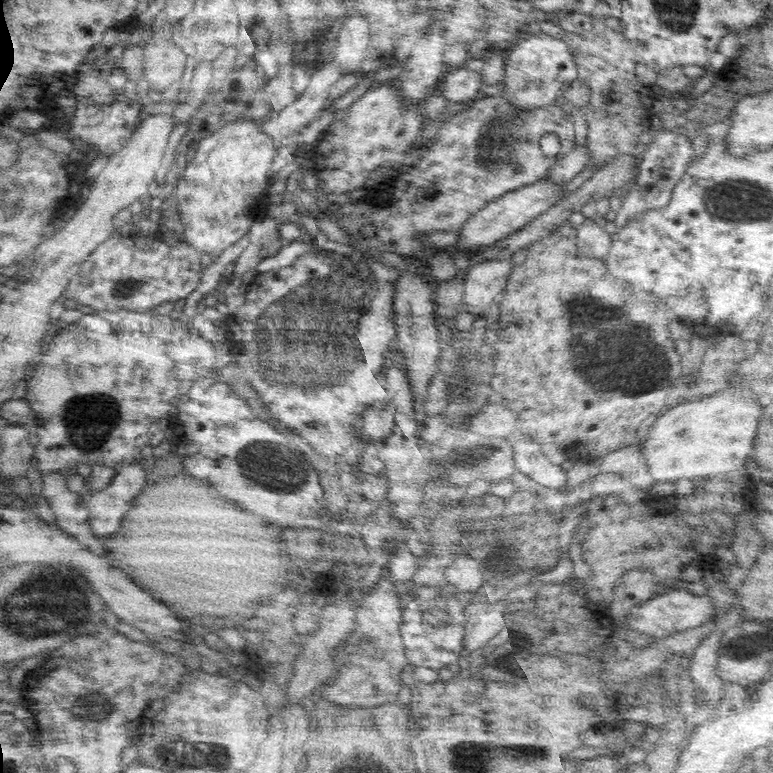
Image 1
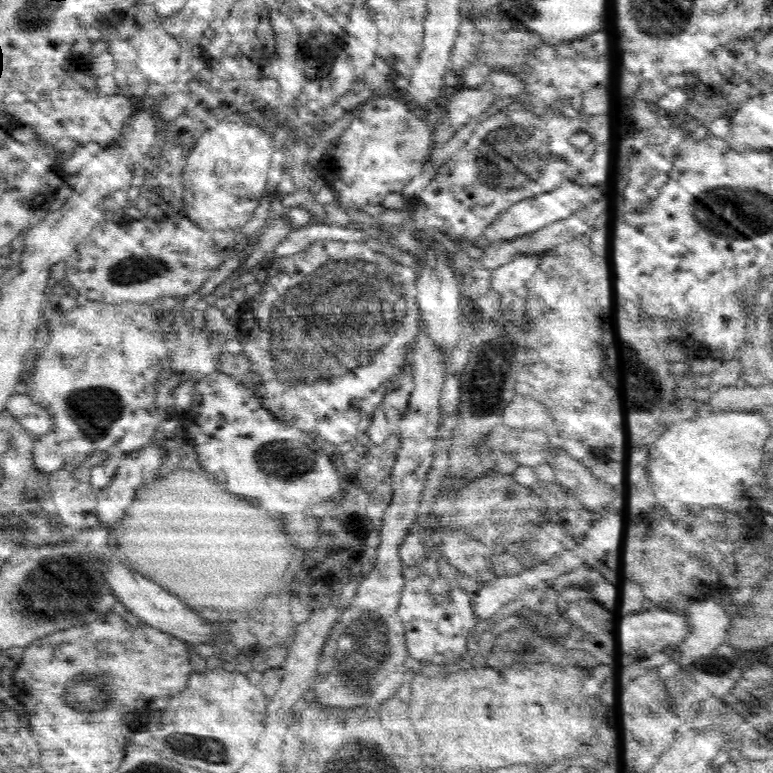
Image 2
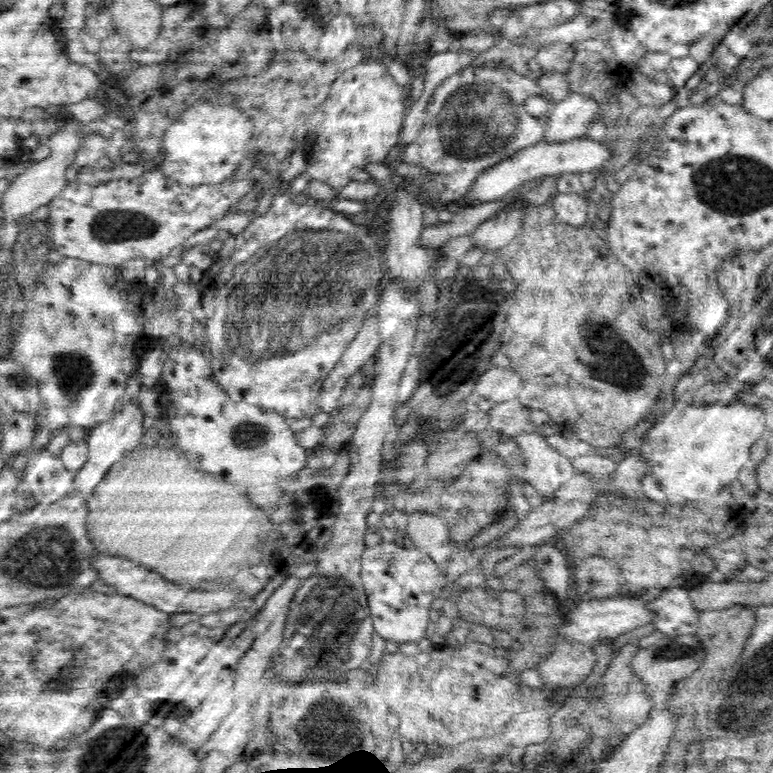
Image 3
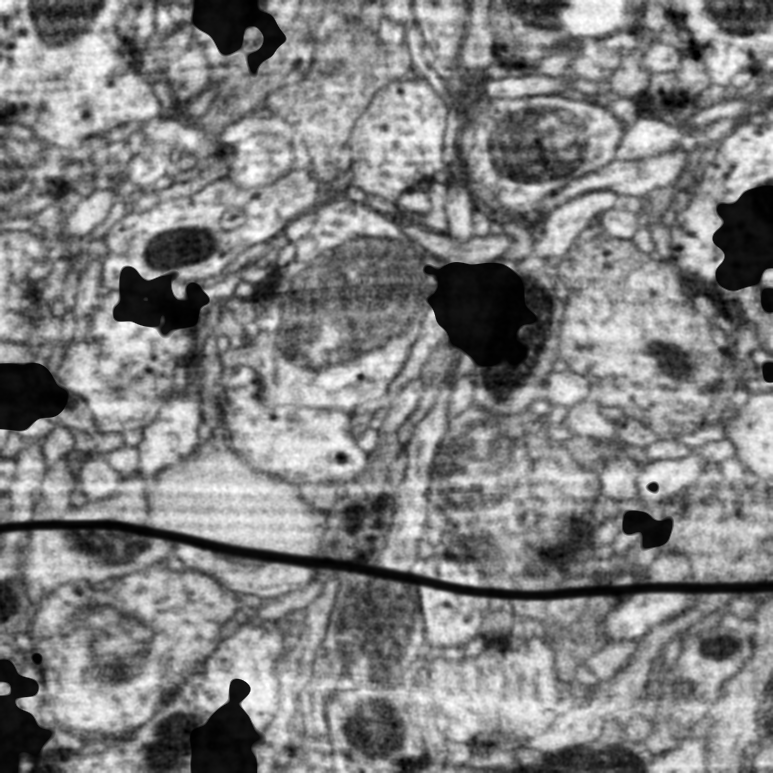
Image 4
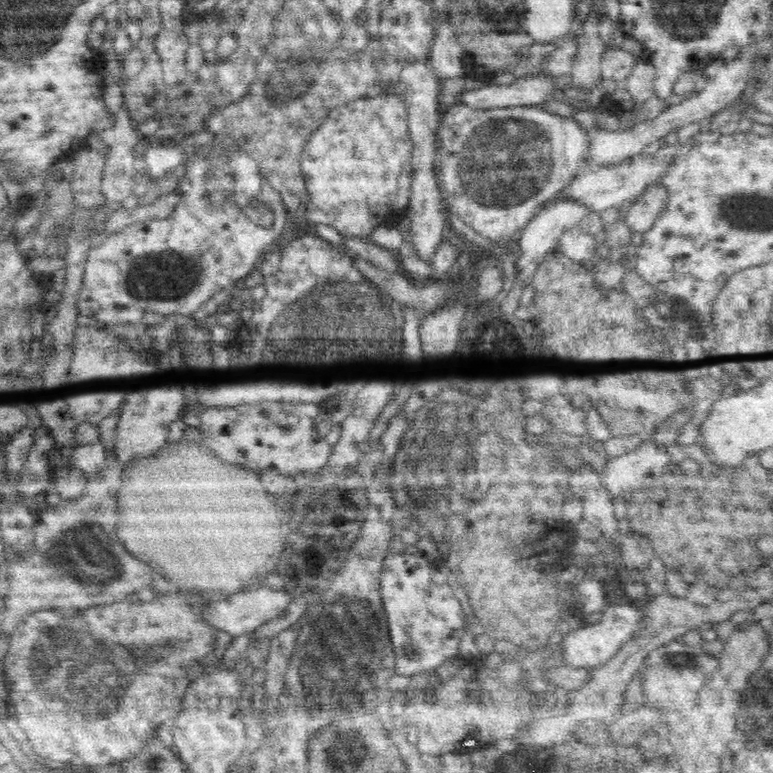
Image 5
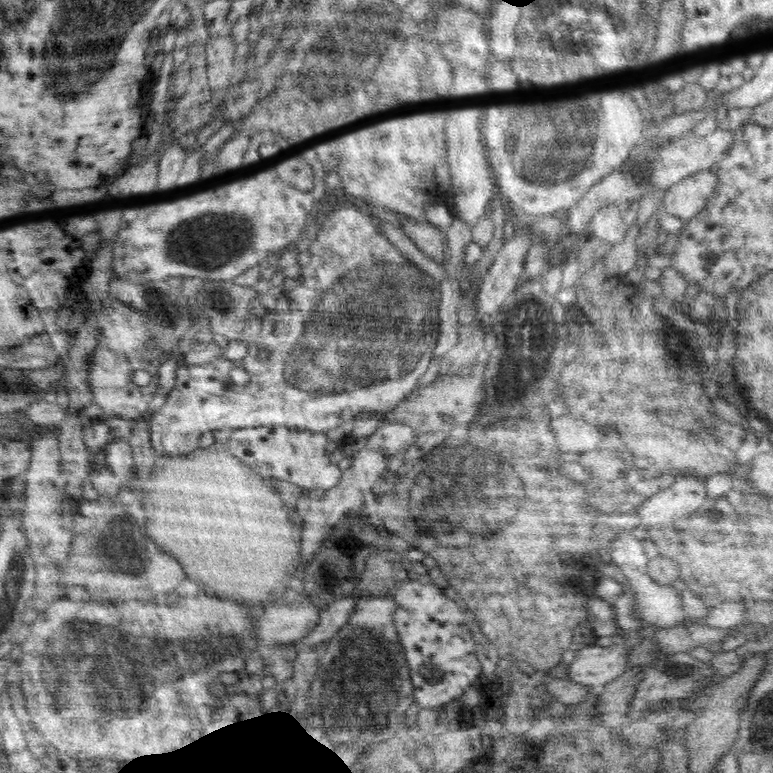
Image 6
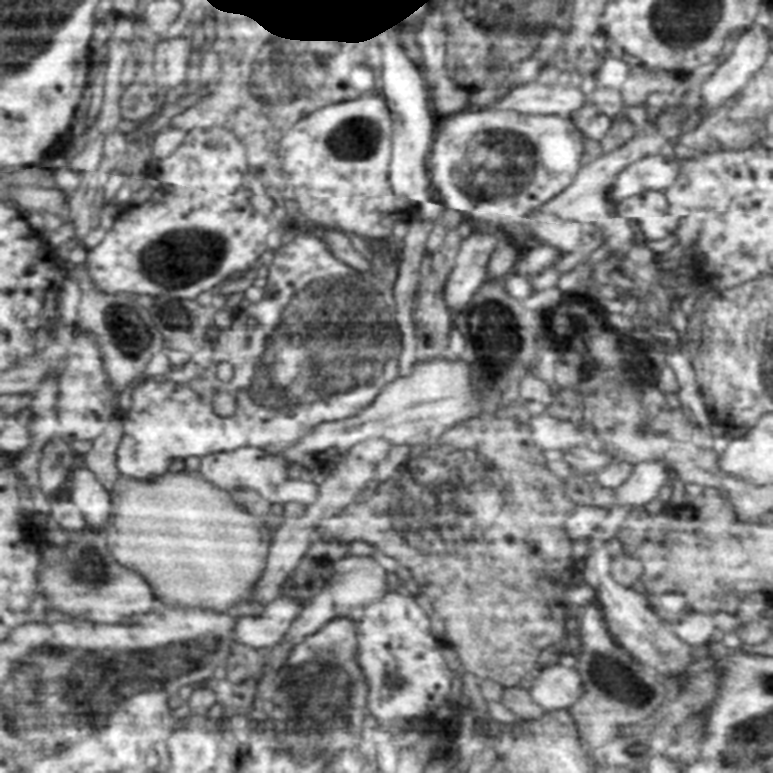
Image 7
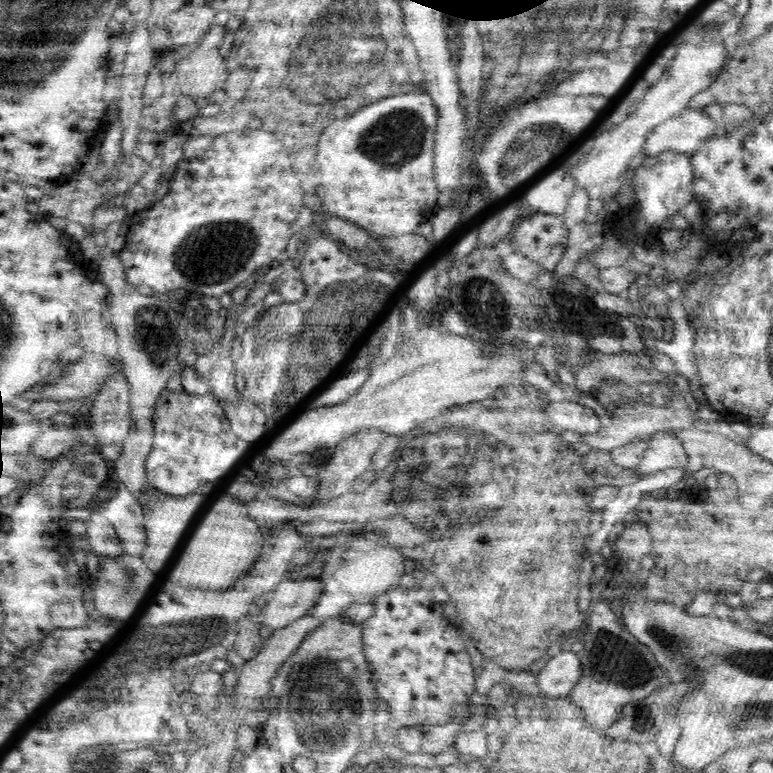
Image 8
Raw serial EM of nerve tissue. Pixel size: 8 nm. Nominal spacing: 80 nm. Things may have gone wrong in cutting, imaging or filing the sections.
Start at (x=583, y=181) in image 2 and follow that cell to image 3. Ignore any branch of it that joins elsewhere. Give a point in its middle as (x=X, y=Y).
(x=569, y=120)

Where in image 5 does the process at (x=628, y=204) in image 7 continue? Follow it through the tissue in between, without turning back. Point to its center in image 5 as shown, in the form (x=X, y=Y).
(x=651, y=206)

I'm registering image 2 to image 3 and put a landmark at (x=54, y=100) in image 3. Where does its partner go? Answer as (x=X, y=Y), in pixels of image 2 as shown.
(x=86, y=134)

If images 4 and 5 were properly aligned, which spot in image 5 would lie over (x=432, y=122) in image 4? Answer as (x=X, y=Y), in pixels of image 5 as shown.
(x=399, y=144)

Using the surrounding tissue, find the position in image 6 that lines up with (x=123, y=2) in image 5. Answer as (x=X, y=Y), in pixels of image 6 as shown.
(x=172, y=16)

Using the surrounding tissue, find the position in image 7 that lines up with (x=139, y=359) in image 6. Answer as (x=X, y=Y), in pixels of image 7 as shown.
(x=104, y=382)

